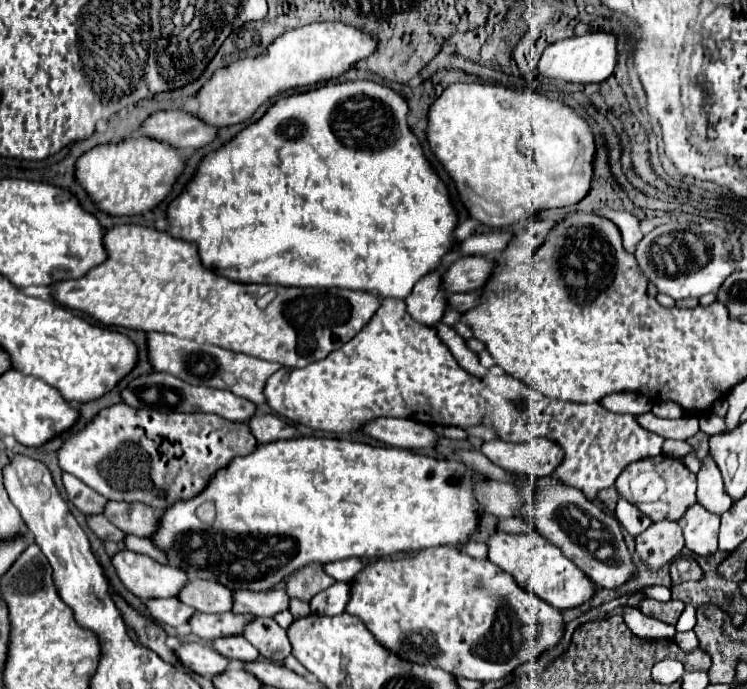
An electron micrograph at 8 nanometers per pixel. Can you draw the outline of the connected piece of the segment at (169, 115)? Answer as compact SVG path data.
M157 111L143 125L143 135L169 143L181 149L185 155L209 145L217 139L219 129L205 125L199 117L187 111Z

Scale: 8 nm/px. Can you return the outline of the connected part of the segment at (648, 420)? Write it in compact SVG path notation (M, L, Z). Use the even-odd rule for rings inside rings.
M643 413L643 415L637 415L637 419L649 431L659 433L663 439L681 439L681 441L685 441L685 439L693 437L699 431L699 419L693 417L693 415L685 415L681 419L671 421L671 419L655 417L653 413Z

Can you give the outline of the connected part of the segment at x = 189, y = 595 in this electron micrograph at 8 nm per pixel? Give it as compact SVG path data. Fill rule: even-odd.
M191 579L181 589L179 599L199 613L225 613L233 609L233 591L217 581Z

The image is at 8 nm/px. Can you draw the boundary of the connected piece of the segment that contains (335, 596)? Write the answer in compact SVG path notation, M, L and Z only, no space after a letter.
M335 583L331 589L319 593L313 603L311 611L319 615L337 615L345 611L345 605L351 599L351 585L349 583Z

